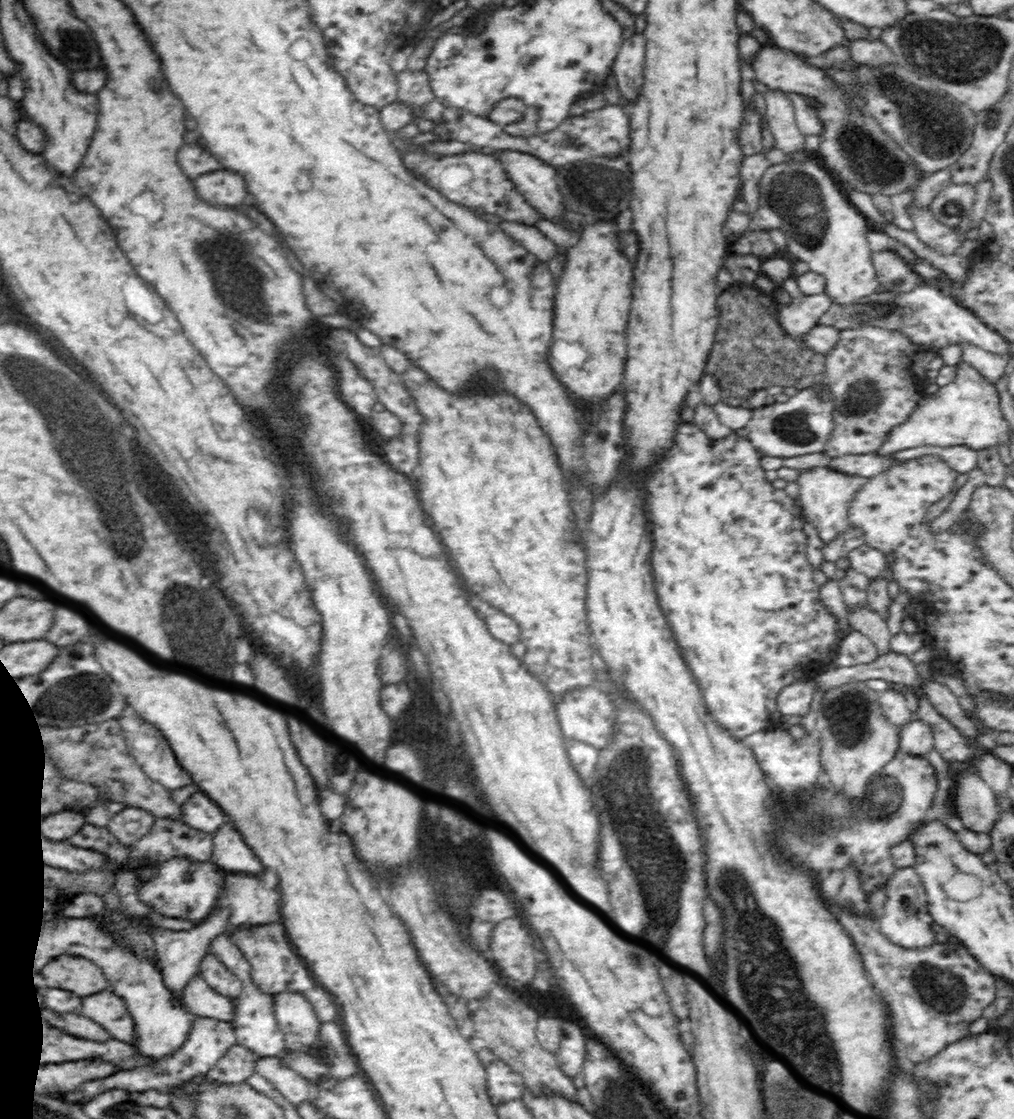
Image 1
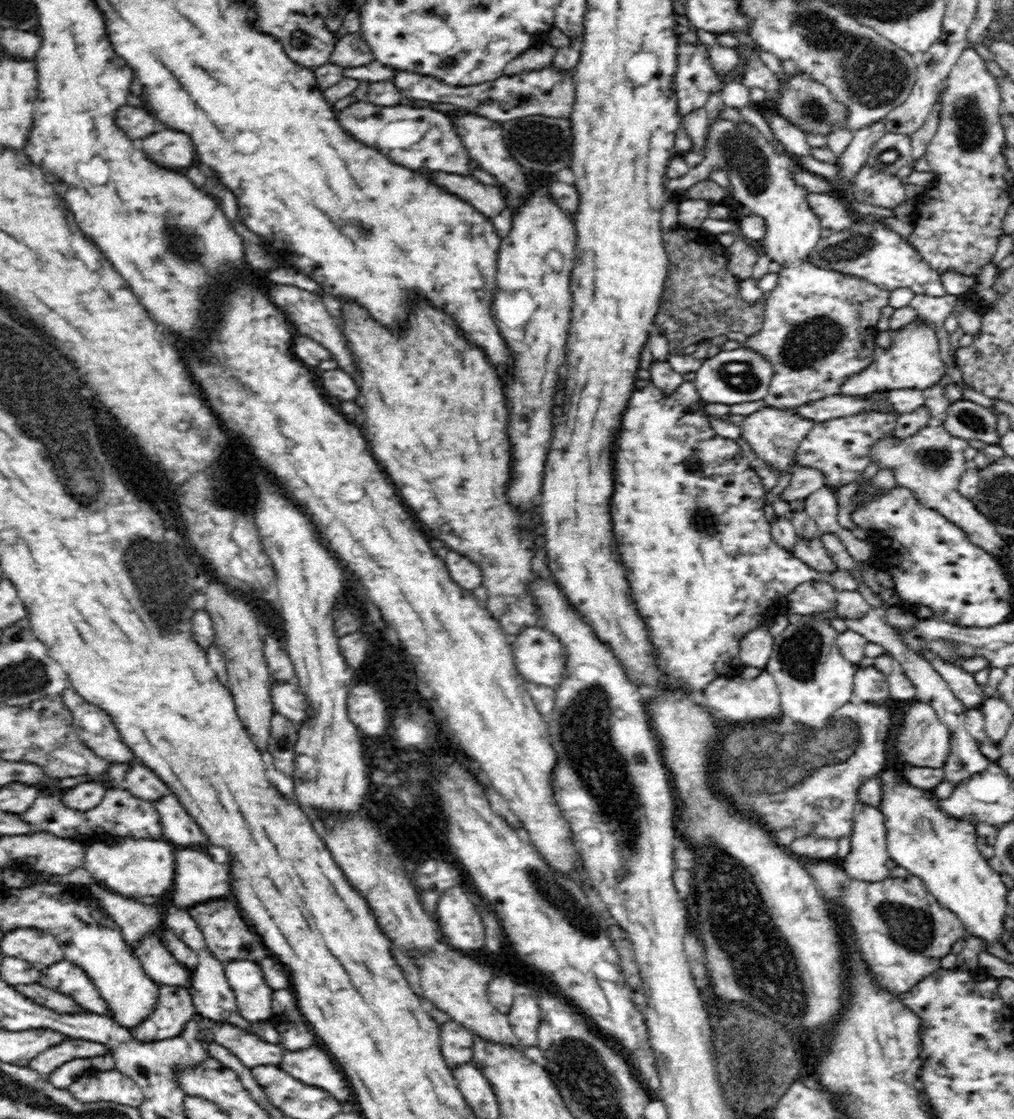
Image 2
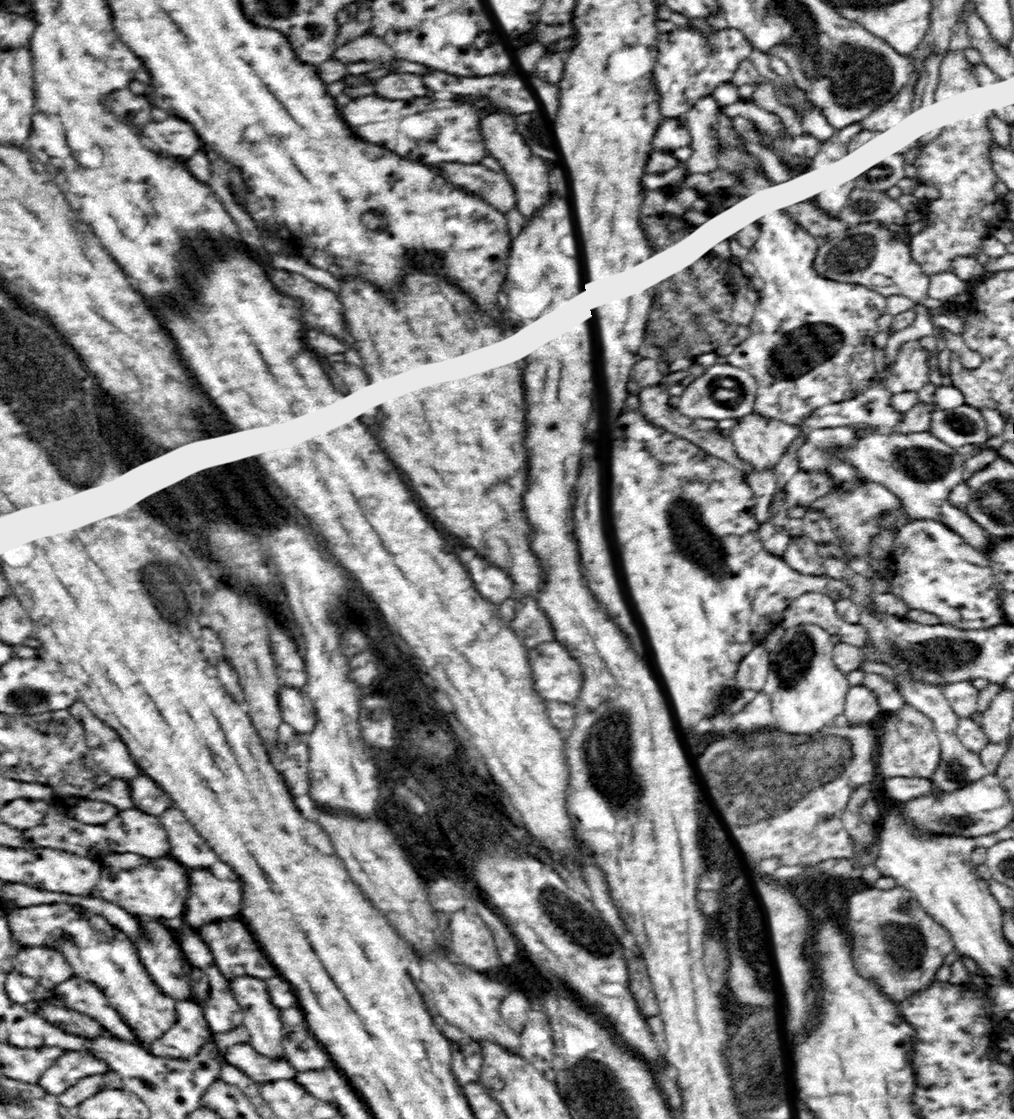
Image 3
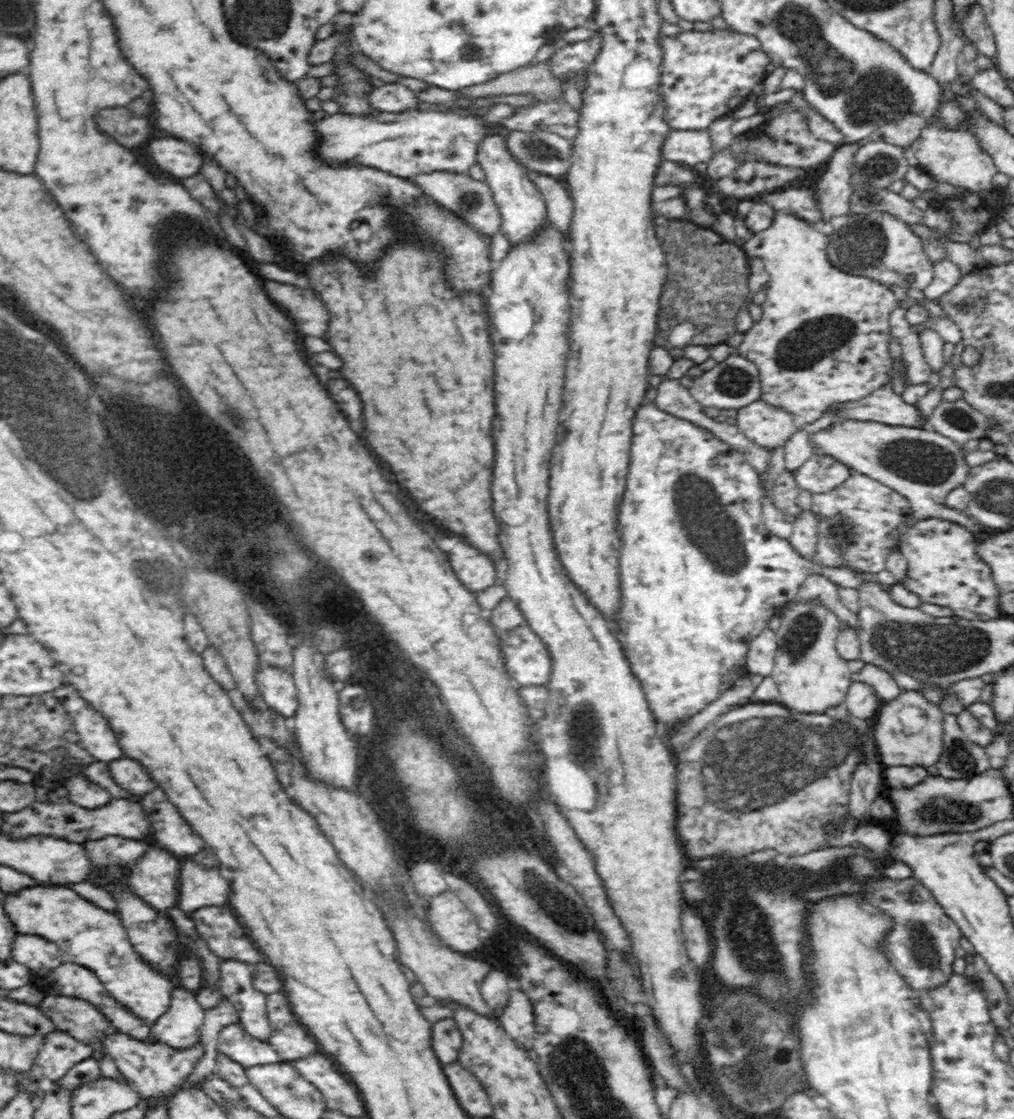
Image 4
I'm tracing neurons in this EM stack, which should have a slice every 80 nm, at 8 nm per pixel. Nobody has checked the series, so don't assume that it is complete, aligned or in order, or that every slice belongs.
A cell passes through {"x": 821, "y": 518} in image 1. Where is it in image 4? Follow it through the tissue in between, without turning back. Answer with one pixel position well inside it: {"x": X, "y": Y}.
{"x": 765, "y": 425}

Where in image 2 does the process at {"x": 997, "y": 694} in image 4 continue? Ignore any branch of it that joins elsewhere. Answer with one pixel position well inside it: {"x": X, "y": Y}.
{"x": 998, "y": 715}

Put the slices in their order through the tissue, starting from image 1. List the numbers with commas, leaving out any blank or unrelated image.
1, 2, 3, 4

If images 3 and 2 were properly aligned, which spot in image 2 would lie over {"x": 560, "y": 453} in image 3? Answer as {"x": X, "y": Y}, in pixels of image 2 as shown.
{"x": 531, "y": 445}

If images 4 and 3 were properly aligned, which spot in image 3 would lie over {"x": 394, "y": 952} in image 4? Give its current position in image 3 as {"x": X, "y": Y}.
{"x": 409, "y": 970}

